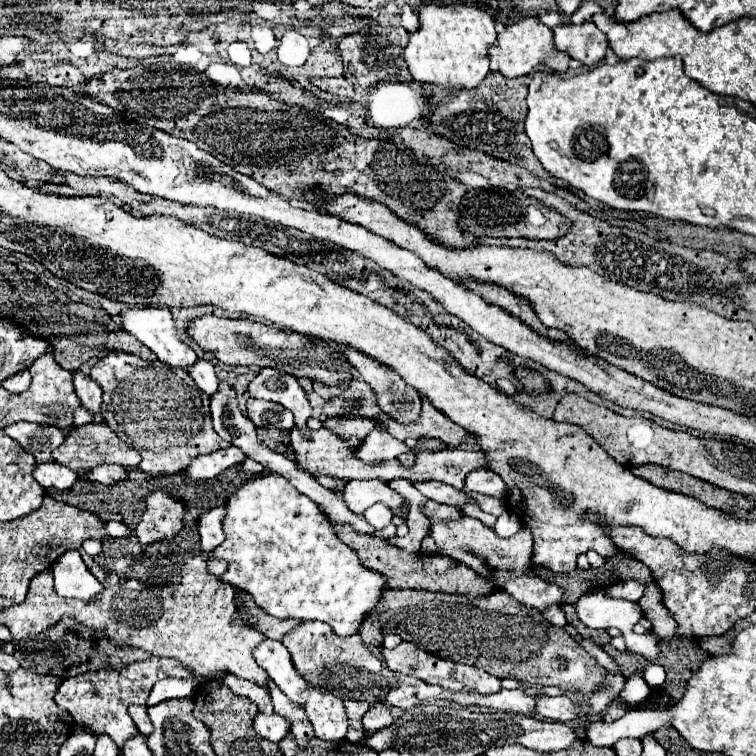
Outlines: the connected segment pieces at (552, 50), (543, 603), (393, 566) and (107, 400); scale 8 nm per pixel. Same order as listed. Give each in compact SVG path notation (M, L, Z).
M534 16L522 18L516 24L506 26L498 34L498 42L493 46L488 46L488 60L489 56L498 60L498 70L508 78L530 74L540 64L544 64L544 66L548 66L550 70L556 70L556 72L566 72L568 62L570 62L568 54L556 50L556 46L552 44L552 30L548 26L544 26L540 22L540 18L534 18Z
M460 516L460 520L448 520L448 524L432 524L432 532L430 536L436 542L438 550L466 550L470 554L474 554L476 558L482 560L482 564L488 568L490 574L490 582L498 588L504 590L508 594L514 596L514 600L520 600L522 604L534 606L540 612L550 608L550 606L560 606L562 598L564 598L564 590L552 582L542 580L540 576L534 574L534 566L532 566L532 530L530 528L520 528L512 538L504 540L498 538L496 532L488 526L484 526L480 520L470 518L470 516Z
M334 524L334 528L336 528L340 540L358 552L358 558L362 560L362 564L366 568L376 570L382 576L386 576L388 588L424 588L424 590L434 590L434 592L456 592L456 594L464 594L464 596L484 596L484 594L494 592L494 586L486 578L482 578L472 568L468 568L462 562L456 562L450 556L420 554L420 552L410 554L402 548L388 544L382 538L358 534L350 526Z
M108 352L102 356L90 370L90 378L96 380L104 390L104 422L120 436L120 440L128 442L132 448L136 448L142 456L142 462L138 464L140 470L148 474L172 474L178 470L184 470L190 466L190 462L196 456L210 454L222 448L230 448L226 440L222 440L210 420L210 408L208 408L208 396L196 388L196 382L192 376L182 368L172 368L160 360L142 360L134 354L126 352Z

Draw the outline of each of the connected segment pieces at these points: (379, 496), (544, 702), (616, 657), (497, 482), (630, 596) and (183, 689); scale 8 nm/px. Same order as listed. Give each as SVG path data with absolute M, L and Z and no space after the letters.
M378 479L370 480L350 480L348 486L342 492L346 506L352 512L364 512L368 506L380 500L386 504L394 515L407 519L409 514L409 504L398 492L394 492L388 483Z
M534 696L536 708L534 714L540 718L550 718L552 722L572 722L584 716L584 712L568 696Z
M608 644L606 646L606 652L610 654L610 658L618 664L618 668L620 668L620 672L624 674L624 676L634 676L636 674L636 670L644 670L646 668L646 660L644 658L640 658L638 654L634 654L634 652L618 652L612 644Z
M482 468L474 470L466 476L464 488L468 488L468 492L494 496L500 500L504 500L504 492L506 492L504 480L500 480L500 476L496 476L492 470L482 470Z
M636 580L618 582L618 584L614 584L614 586L608 588L608 596L610 598L622 598L622 600L638 602L644 596L644 588L646 588L646 584L636 582Z
M168 678L168 680L160 680L154 684L150 696L148 696L148 706L154 706L158 702L164 702L168 698L188 698L192 696L196 688L194 680L176 680L176 678Z

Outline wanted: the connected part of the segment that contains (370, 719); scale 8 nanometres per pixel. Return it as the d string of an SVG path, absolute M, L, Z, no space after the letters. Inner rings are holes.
M372 704L370 710L362 718L362 724L364 724L366 732L376 732L384 726L390 726L392 722L394 722L394 716L392 716L390 708L384 706L384 704Z

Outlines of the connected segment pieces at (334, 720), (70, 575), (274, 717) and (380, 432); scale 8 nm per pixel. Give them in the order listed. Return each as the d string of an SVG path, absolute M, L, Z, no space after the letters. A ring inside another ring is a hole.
M266 640L260 646L256 646L252 654L254 654L254 660L258 662L258 666L262 666L268 672L268 676L278 684L278 688L292 702L300 704L306 710L308 720L314 726L316 738L320 738L320 740L340 740L340 738L346 736L349 724L346 712L344 712L344 700L340 700L340 696L334 696L332 692L324 692L324 688L316 688L316 686L308 684L296 672L296 666L292 664L292 658L288 656L288 650L282 646L282 642L278 642L278 640Z
M68 550L62 556L58 556L58 560L52 564L52 572L54 590L58 596L90 600L104 590L104 586L82 562L78 550Z
M278 712L272 714L258 714L254 720L254 730L272 742L280 742L284 736L288 736L288 732L292 730L292 724L286 716L280 716Z
M376 426L370 434L368 440L364 440L364 444L360 446L358 454L362 454L364 462L366 460L386 460L386 458L396 458L402 452L410 452L412 448L408 448L404 442L396 440L394 436L390 436L384 428Z

